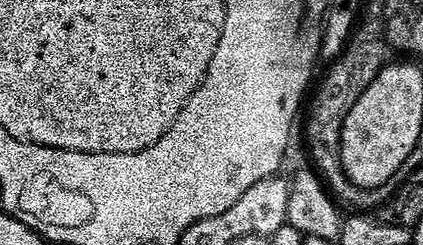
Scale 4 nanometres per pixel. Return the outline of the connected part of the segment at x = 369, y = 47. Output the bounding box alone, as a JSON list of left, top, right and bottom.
[308,20,390,210]

